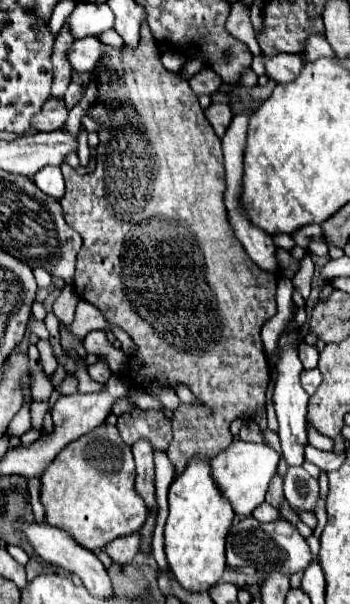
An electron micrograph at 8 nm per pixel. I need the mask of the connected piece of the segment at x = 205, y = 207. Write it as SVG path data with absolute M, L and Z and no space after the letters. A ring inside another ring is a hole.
M143 24L143 28L141 28L141 42L139 42L139 46L137 46L135 50L133 50L133 48L123 46L123 48L121 48L121 54L119 54L119 58L117 58L117 60L101 60L101 62L99 62L99 66L93 70L93 78L99 82L99 104L97 104L97 106L93 106L93 108L89 110L89 116L91 116L91 118L95 118L95 120L99 120L99 122L101 122L101 126L103 126L103 128L99 130L99 140L101 140L101 142L99 142L99 146L97 146L97 168L95 168L95 172L93 172L93 174L80 175L67 163L63 163L61 165L61 172L65 180L65 196L61 198L61 206L63 206L63 212L65 212L65 220L67 220L67 224L77 230L83 241L81 250L77 255L74 278L75 288L73 288L74 291L77 292L77 296L79 296L79 298L83 298L83 300L91 302L93 306L97 306L97 308L103 312L103 316L105 316L105 320L107 320L109 324L123 328L123 330L125 330L125 332L133 338L133 342L137 344L137 356L135 356L135 358L127 364L127 370L121 374L121 376L123 376L123 380L125 380L129 386L133 386L133 388L135 388L135 386L141 386L143 382L153 380L153 378L157 378L157 380L161 380L161 382L165 382L165 384L171 384L171 380L179 380L179 382L181 382L181 384L185 384L185 386L193 392L193 396L201 402L201 404L195 404L195 406L179 406L179 408L173 412L171 422L169 422L169 420L167 420L161 412L157 412L157 410L135 410L135 412L131 412L131 414L123 414L123 416L119 416L119 420L117 420L117 428L119 428L121 438L123 438L123 442L125 442L125 444L133 444L135 440L145 438L145 440L149 440L149 442L153 444L153 448L155 448L155 450L167 450L167 446L169 446L167 456L169 456L171 464L175 466L175 472L177 472L177 474L181 474L181 472L183 472L183 468L185 468L185 464L187 464L187 460L189 460L191 456L195 456L195 454L197 454L197 456L203 456L203 458L213 458L213 456L217 456L221 450L225 450L225 448L233 442L233 436L231 436L231 432L229 432L229 424L231 424L235 418L249 414L249 418L253 418L253 420L259 420L259 422L261 422L261 418L265 416L265 386L267 386L267 370L265 370L265 368L267 368L267 360L265 360L263 342L261 342L259 332L261 332L263 322L265 322L265 320L269 320L269 318L277 312L277 306L275 306L277 276L275 276L273 272L261 270L261 268L259 268L259 266L257 266L257 264L249 258L249 254L245 254L245 248L243 248L243 246L241 246L241 242L235 238L235 234L233 234L233 230L231 230L231 226L229 226L229 222L227 222L227 210L225 210L225 204L223 204L223 192L225 192L225 172L223 172L223 162L221 162L221 158L223 158L223 154L221 154L221 140L217 138L215 130L209 126L209 122L207 122L207 118L205 118L205 114L203 114L203 110L201 110L201 106L199 106L199 102L197 102L197 96L195 96L195 94L193 94L193 90L189 88L187 80L177 78L177 76L179 76L179 74L167 72L167 70L163 68L163 64L161 64L161 60L159 60L159 52L157 52L155 38L151 36L151 32L149 32L149 26L147 26L147 24ZM123 266L131 266L131 300L129 300L129 296L125 294L125 280L121 278L121 276L123 276Z

